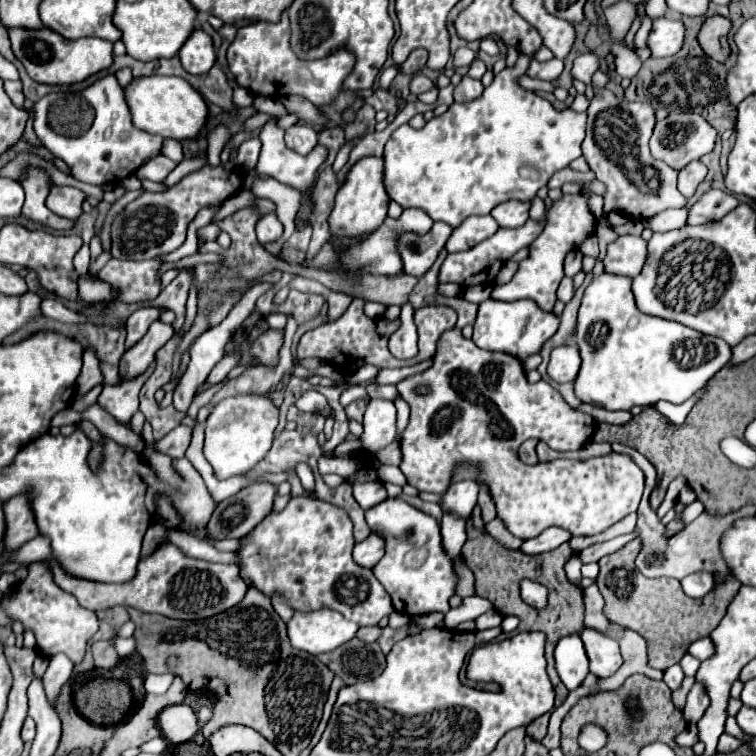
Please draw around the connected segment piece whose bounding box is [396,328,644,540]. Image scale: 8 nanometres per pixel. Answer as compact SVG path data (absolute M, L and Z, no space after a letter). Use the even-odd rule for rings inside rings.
M452 328L444 332L438 342L434 364L426 372L399 382L396 388L410 406L410 422L400 436L400 470L408 476L408 484L416 486L420 492L446 492L452 468L460 462L474 462L482 468L482 484L490 486L498 518L502 518L506 528L522 540L538 536L548 526L566 528L572 536L592 536L604 532L630 512L636 512L642 498L644 474L628 456L612 452L586 461L557 459L538 463L545 465L544 468L526 466L518 460L516 450L528 438L544 440L554 450L576 450L596 430L592 416L570 408L548 382L540 380L538 384L528 384L518 358L482 350L472 340L466 340L458 328ZM418 386L428 386L428 392L420 394Z

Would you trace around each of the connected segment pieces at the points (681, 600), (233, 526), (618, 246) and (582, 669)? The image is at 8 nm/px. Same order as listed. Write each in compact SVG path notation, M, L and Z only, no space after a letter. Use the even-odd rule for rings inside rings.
M641 538L630 540L620 550L600 558L600 574L598 588L604 596L604 614L610 622L636 630L648 640L648 658L650 666L658 670L668 670L678 664L680 658L688 652L688 646L694 640L710 636L716 624L722 620L728 602L742 586L734 574L728 574L726 580L718 582L708 596L704 598L688 598L678 580L648 580L634 568L634 558L641 550Z
M256 482L222 500L208 522L210 536L216 540L246 536L272 512L276 494L276 484Z
M618 236L614 242L608 244L604 268L606 272L620 274L620 276L638 276L646 262L648 254L648 242L642 236Z
M566 636L554 650L556 670L568 690L576 690L588 676L588 656L580 636Z

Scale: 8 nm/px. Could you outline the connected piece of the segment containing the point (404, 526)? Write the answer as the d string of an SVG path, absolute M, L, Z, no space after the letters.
M388 498L366 510L366 522L372 532L386 540L386 554L372 570L390 594L394 610L410 618L430 612L446 614L450 610L450 598L456 594L458 574L442 546L440 524L400 498Z

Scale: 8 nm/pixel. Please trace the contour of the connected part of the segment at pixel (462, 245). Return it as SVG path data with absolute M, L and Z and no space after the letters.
M470 216L458 228L454 228L452 236L446 242L446 250L448 252L470 250L482 240L496 234L496 230L498 224L492 220L492 216Z

